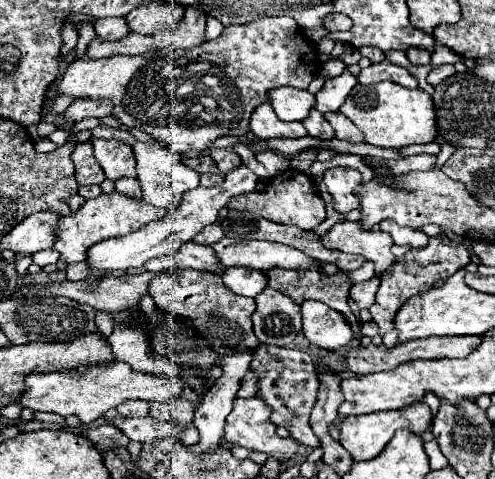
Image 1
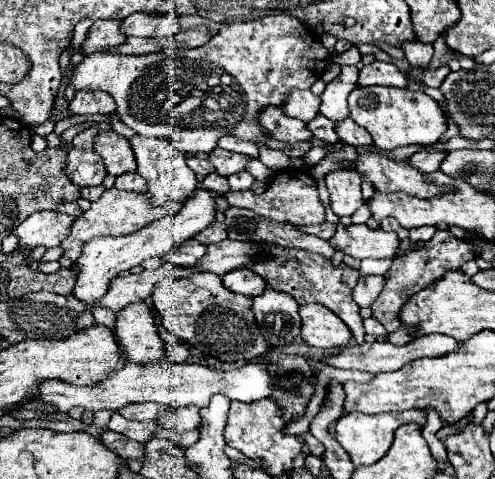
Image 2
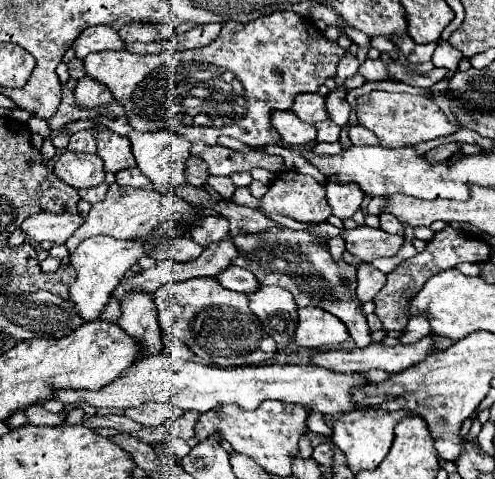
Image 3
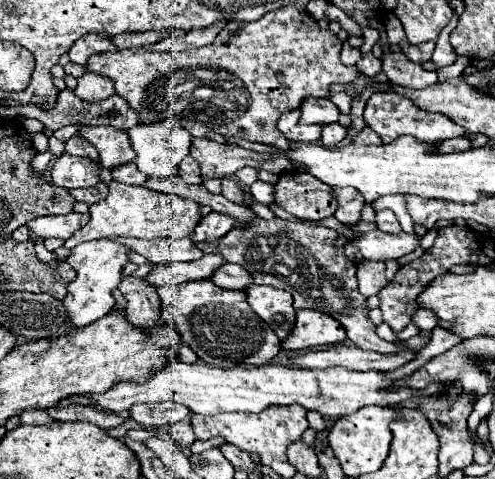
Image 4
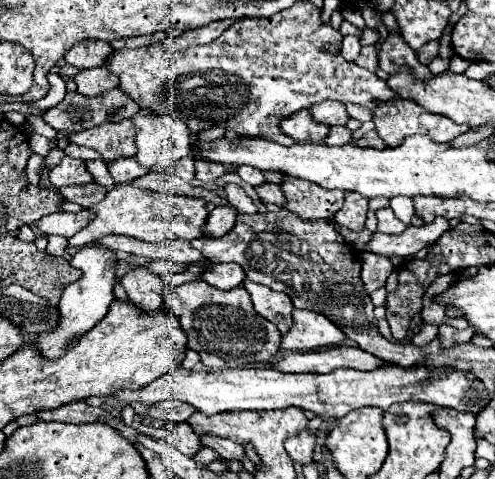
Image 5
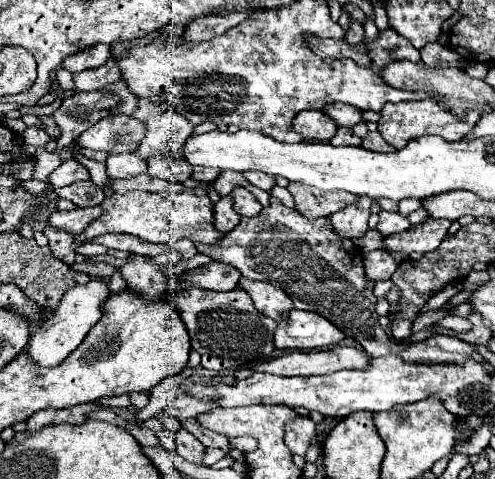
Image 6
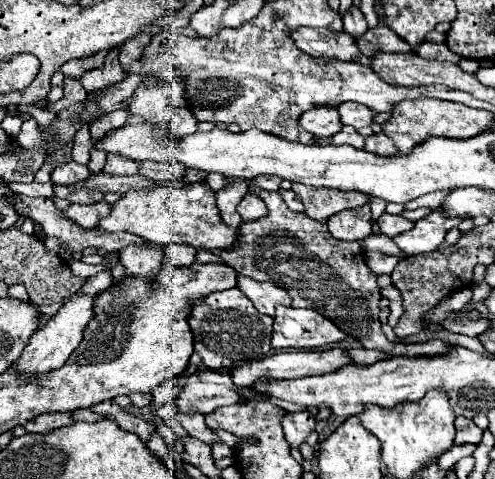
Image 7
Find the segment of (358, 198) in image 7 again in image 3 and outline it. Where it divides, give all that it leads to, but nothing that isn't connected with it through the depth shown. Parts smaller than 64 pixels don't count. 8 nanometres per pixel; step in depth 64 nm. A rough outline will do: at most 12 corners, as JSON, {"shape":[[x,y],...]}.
{"shape":[[286,170],[262,198],[238,188],[240,206],[324,222],[326,190],[312,176]]}

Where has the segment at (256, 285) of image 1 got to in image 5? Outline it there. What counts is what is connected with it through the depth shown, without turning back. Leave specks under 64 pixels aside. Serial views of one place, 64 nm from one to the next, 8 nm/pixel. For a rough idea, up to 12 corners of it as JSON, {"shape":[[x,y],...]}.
{"shape":[[212,264],[202,276],[220,290],[242,286],[238,264]]}

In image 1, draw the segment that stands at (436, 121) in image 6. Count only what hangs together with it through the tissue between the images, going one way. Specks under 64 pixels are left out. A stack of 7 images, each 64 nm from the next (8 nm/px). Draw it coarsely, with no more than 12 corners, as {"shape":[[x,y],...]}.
{"shape":[[356,84],[340,112],[374,146],[436,138],[432,96]]}

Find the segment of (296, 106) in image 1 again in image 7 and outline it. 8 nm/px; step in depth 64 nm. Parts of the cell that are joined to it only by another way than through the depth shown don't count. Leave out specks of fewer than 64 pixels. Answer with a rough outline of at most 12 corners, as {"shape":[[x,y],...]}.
{"shape":[[356,102],[336,106],[344,126],[370,126],[374,112]]}

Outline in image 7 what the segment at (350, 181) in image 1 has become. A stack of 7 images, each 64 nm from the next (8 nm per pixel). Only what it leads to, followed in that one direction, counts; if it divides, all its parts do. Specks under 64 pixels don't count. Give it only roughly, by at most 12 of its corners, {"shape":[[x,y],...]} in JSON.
{"shape":[[370,204],[328,220],[338,240],[362,240],[372,232]]}

